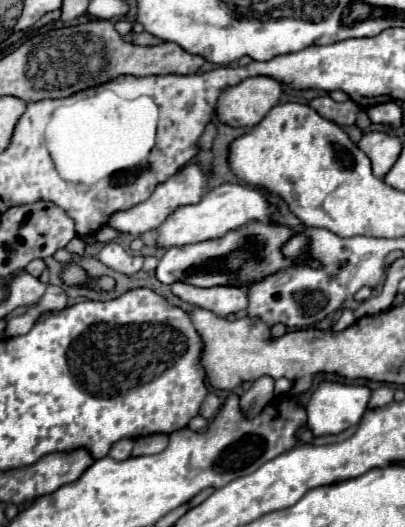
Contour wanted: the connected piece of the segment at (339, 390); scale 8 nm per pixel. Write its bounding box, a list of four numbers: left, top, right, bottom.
[307,382,371,436]

